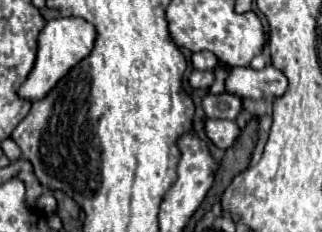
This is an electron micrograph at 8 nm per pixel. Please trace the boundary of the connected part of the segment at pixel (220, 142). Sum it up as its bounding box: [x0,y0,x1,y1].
[206,120,240,148]

